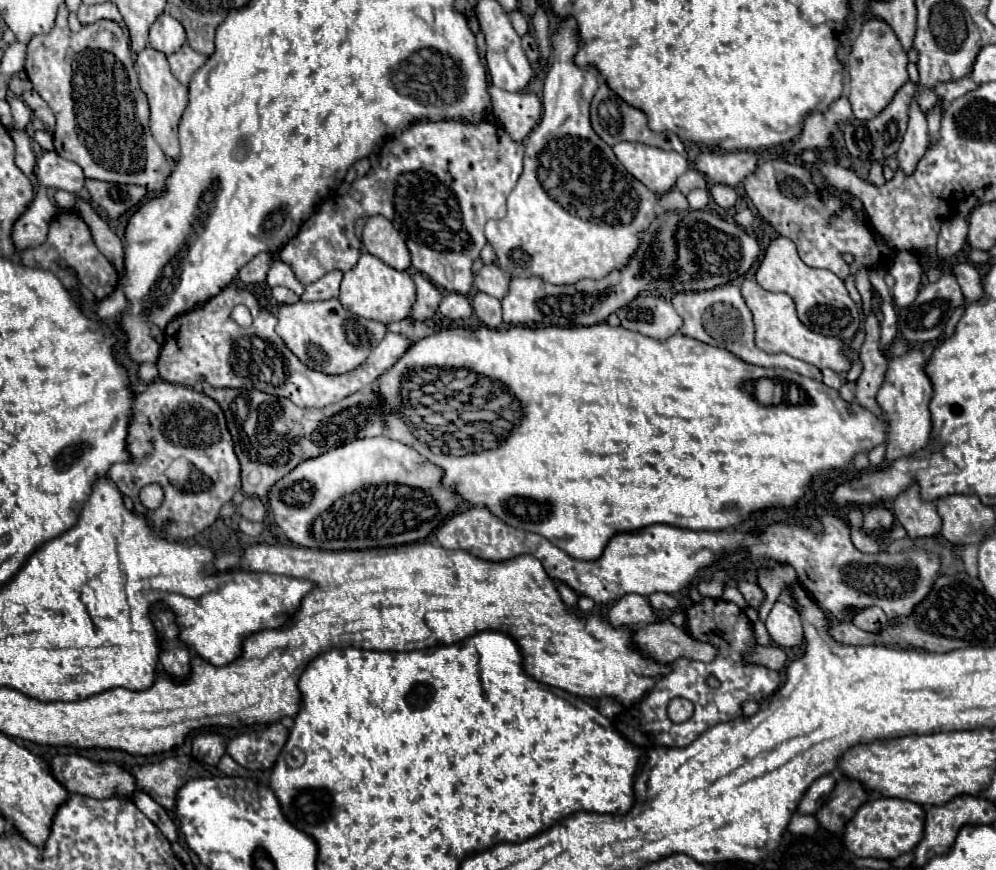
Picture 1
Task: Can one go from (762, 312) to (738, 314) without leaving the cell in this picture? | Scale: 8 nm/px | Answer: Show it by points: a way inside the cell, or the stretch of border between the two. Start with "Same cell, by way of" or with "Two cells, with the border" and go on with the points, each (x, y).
Two cells, with the border (739, 286), (747, 308), (750, 309), (752, 314), (755, 344), (757, 348), (767, 352)

